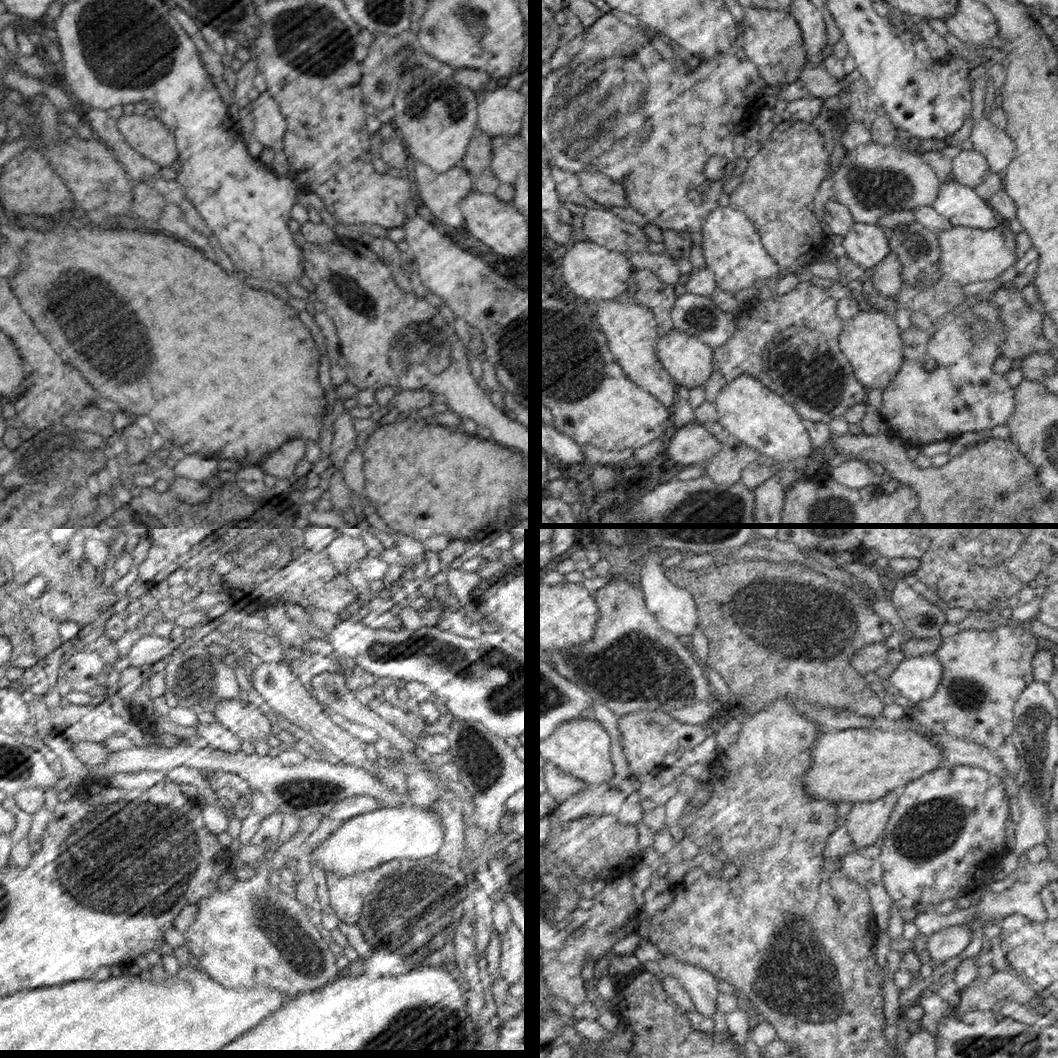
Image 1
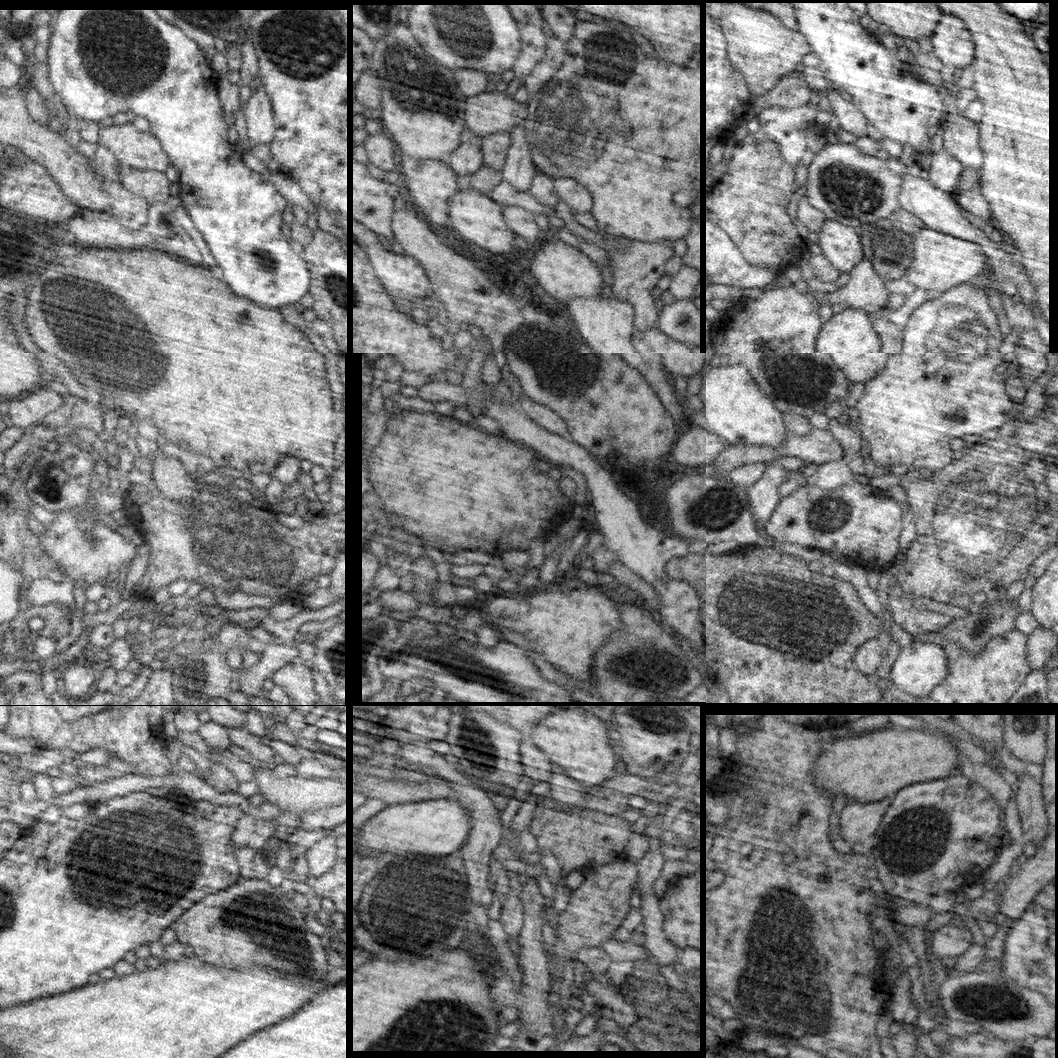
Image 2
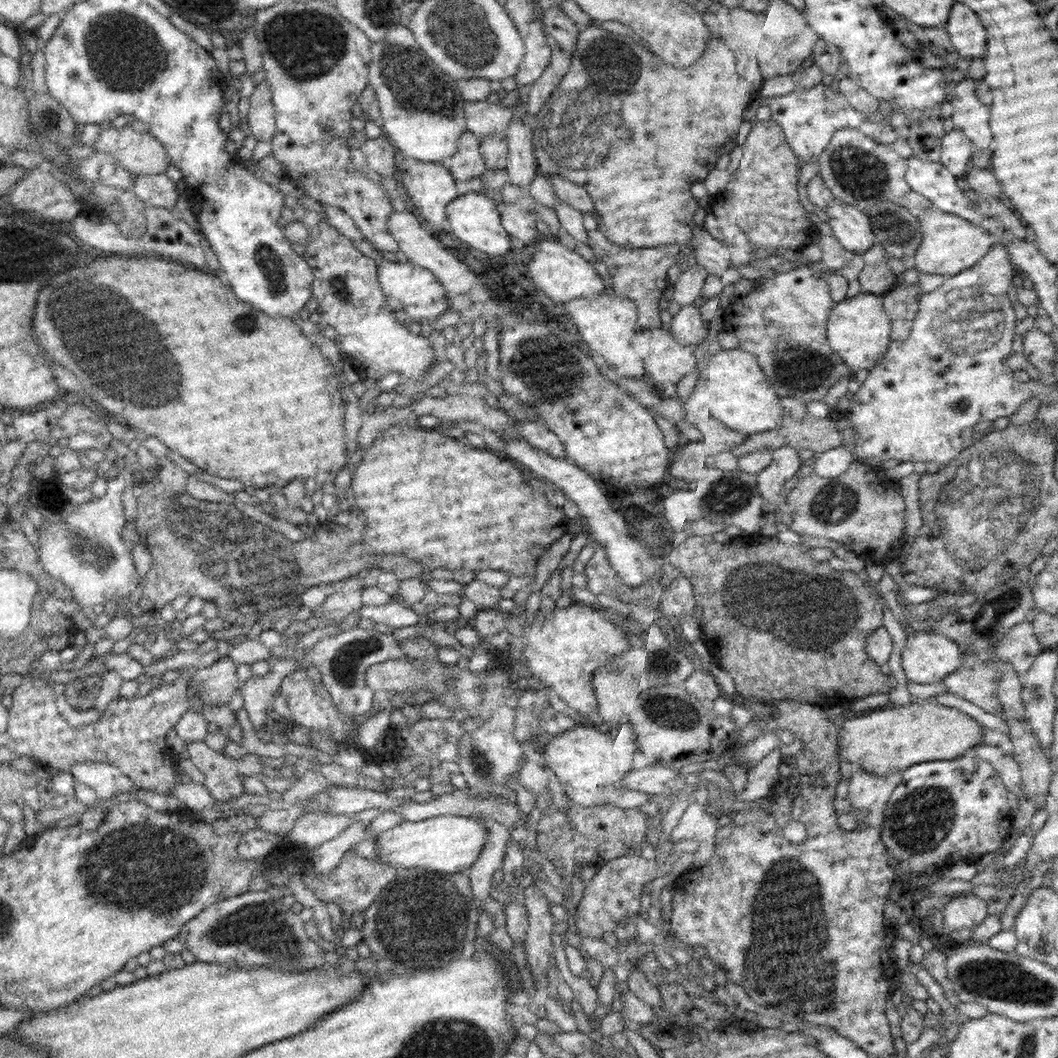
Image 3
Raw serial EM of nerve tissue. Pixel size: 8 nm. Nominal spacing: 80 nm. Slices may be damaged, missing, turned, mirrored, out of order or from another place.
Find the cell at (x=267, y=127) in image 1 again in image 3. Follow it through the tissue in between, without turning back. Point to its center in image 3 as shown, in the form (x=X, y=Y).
(x=260, y=118)

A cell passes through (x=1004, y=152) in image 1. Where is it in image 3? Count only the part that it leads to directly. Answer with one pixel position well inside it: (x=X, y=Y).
(x=971, y=116)

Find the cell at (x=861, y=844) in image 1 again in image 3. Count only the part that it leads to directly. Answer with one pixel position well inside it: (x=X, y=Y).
(x=868, y=794)

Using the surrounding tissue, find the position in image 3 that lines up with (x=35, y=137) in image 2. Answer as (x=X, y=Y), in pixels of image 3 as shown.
(x=38, y=140)

